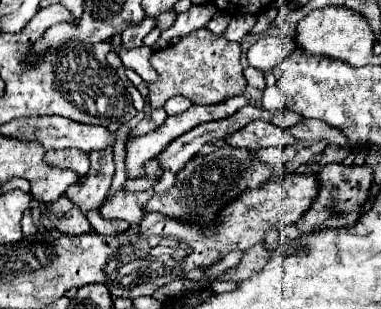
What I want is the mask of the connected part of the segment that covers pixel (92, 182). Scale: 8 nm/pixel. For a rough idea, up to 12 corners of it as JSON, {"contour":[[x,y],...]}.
{"contour":[[112,147],[90,151],[90,171],[66,195],[100,209],[114,177]]}

